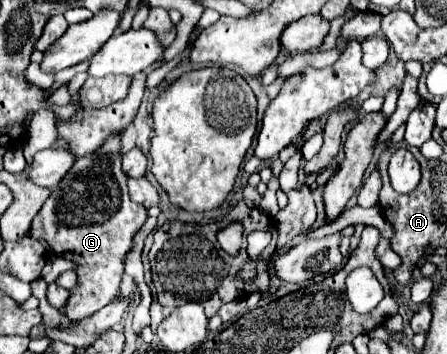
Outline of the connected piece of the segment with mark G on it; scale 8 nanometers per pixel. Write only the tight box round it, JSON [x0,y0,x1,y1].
[30,135,148,319]

